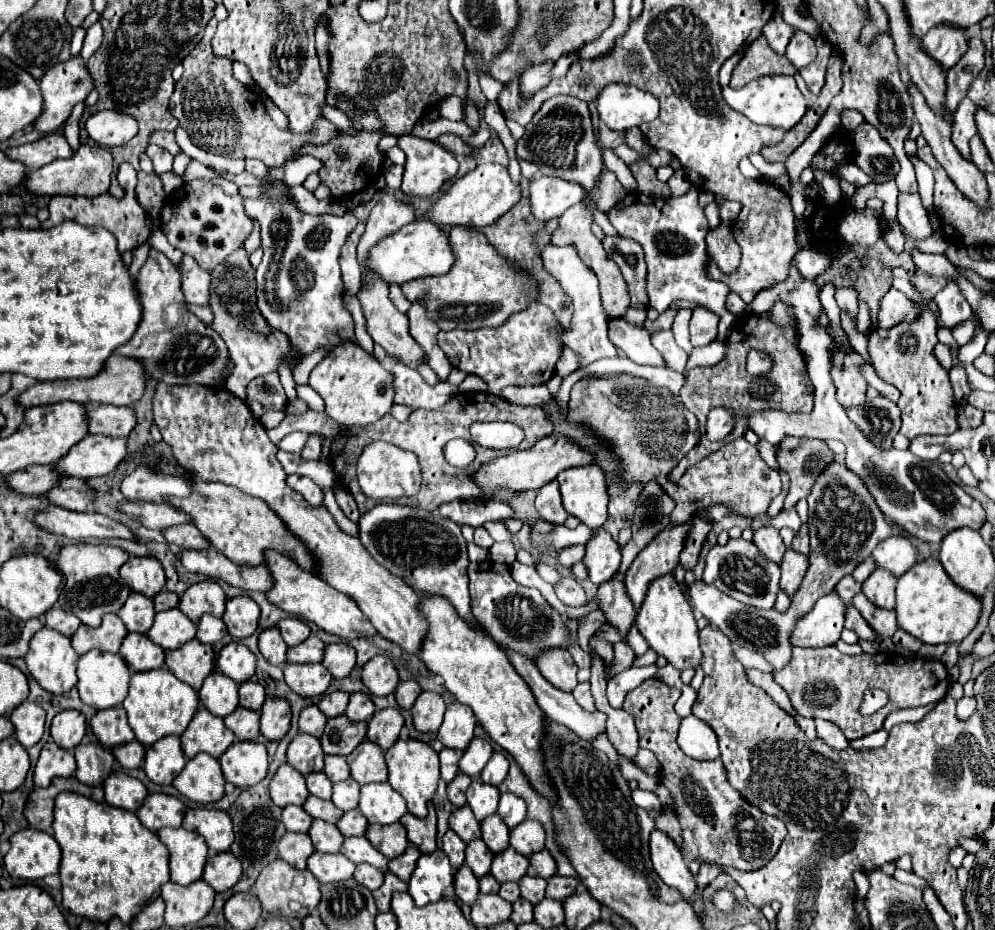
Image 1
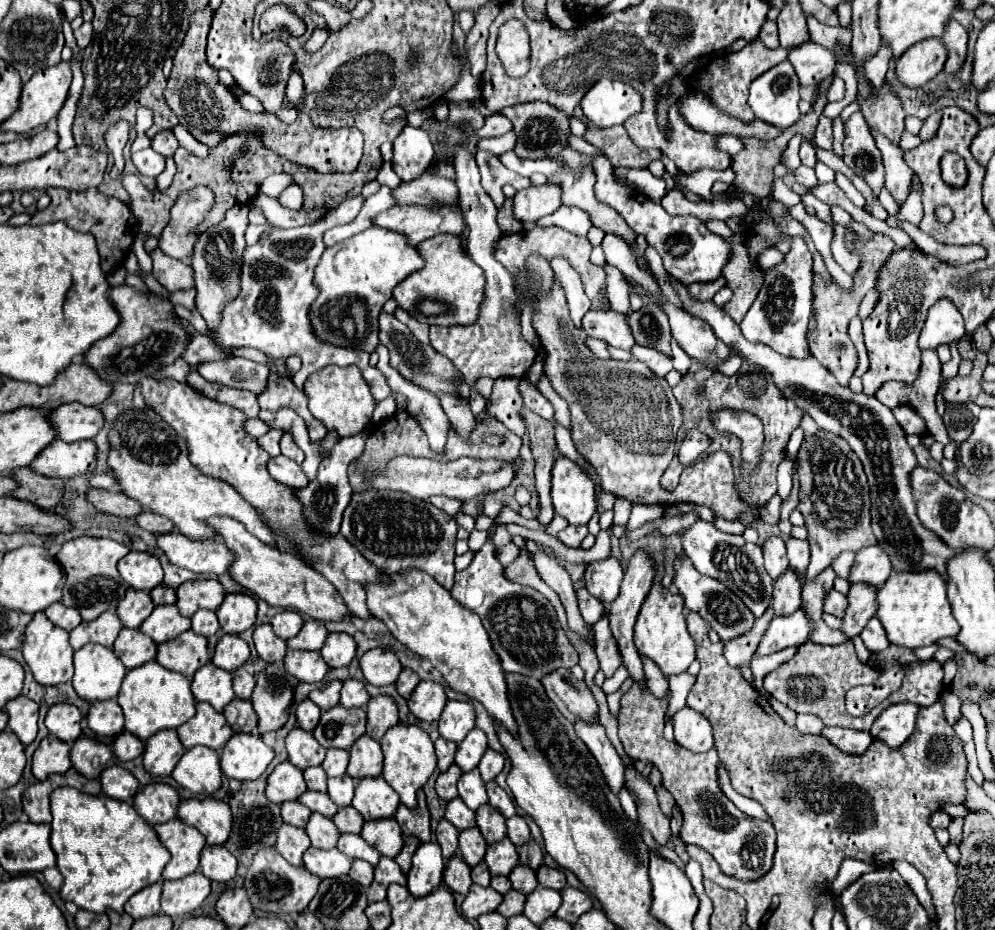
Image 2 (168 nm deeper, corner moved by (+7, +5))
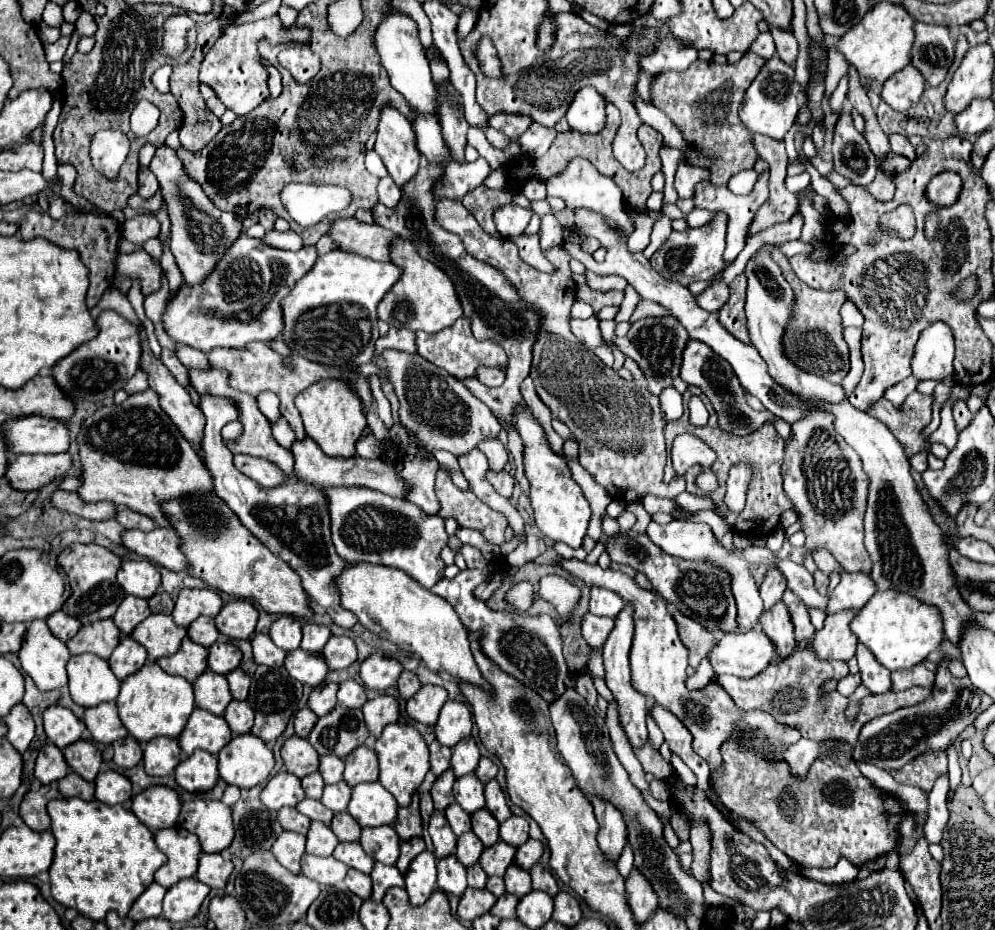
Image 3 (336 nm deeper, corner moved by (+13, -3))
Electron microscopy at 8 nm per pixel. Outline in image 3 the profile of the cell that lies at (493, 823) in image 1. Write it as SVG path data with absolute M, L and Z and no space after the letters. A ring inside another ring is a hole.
M478 809L472 813L472 831L480 837L484 847L490 847L500 839L498 829L500 829L500 823L494 819L494 815L490 815L490 811Z

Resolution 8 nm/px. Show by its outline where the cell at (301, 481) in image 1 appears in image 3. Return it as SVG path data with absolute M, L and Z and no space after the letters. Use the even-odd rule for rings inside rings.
M234 455L234 465L246 477L254 479L256 483L260 483L264 487L276 487L276 485L282 485L286 481L282 471L278 471L278 467L274 463L270 463L266 459L260 459L260 457Z

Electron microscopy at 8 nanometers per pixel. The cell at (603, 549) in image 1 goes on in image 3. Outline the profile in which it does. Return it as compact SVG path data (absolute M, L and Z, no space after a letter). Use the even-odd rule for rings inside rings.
M592 587L590 593L590 613L592 615L600 615L600 617L618 617L618 613L624 609L624 599L618 597L612 591L600 589L600 587Z

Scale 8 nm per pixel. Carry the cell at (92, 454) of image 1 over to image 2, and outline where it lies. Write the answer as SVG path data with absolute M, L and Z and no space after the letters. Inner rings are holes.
M56 439L34 459L34 463L30 463L30 467L46 477L76 477L94 473L96 451L96 443L90 439L74 443Z

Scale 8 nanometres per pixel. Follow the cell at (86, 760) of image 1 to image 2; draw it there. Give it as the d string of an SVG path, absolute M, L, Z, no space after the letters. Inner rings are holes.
M78 737L70 749L70 761L80 775L88 779L98 779L100 771L110 763L112 751L94 737Z

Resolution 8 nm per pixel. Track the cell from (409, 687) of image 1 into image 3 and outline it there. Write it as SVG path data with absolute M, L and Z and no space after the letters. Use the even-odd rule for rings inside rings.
M402 671L400 679L398 679L398 691L400 691L402 699L410 699L420 687L422 687L422 683L414 671Z

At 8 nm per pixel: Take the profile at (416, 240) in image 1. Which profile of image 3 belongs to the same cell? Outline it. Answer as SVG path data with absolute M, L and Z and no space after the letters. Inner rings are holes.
M344 251L320 255L314 267L282 301L284 343L294 353L322 365L352 367L370 363L378 339L376 307L398 277L400 269L390 261L380 263Z

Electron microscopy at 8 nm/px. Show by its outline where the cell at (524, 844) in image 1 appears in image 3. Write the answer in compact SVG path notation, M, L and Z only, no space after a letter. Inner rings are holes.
M512 815L508 821L500 825L500 839L514 847L520 847L528 841L528 821L524 817Z

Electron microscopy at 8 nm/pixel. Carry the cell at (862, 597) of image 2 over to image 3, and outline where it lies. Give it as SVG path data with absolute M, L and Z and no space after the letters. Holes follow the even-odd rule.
M840 611L834 615L828 615L824 621L824 627L816 631L812 643L814 655L822 661L848 661L856 653L856 637L850 631L850 621L854 619L856 611Z

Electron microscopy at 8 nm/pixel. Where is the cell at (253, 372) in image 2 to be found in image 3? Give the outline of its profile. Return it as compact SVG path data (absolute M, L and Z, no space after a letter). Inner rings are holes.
M176 345L176 355L186 367L206 367L206 353L202 351L188 351L186 345Z

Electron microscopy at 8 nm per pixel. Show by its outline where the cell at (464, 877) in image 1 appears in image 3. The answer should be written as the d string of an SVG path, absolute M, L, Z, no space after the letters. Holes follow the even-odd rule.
M454 853L438 861L438 887L440 891L458 897L466 891L466 869L458 863Z

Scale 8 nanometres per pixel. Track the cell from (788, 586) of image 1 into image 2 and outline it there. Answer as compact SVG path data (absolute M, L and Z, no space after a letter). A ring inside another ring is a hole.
M788 569L784 575L780 575L778 581L774 581L774 595L772 595L772 607L776 615L790 615L802 605L802 579L796 575L796 571Z

